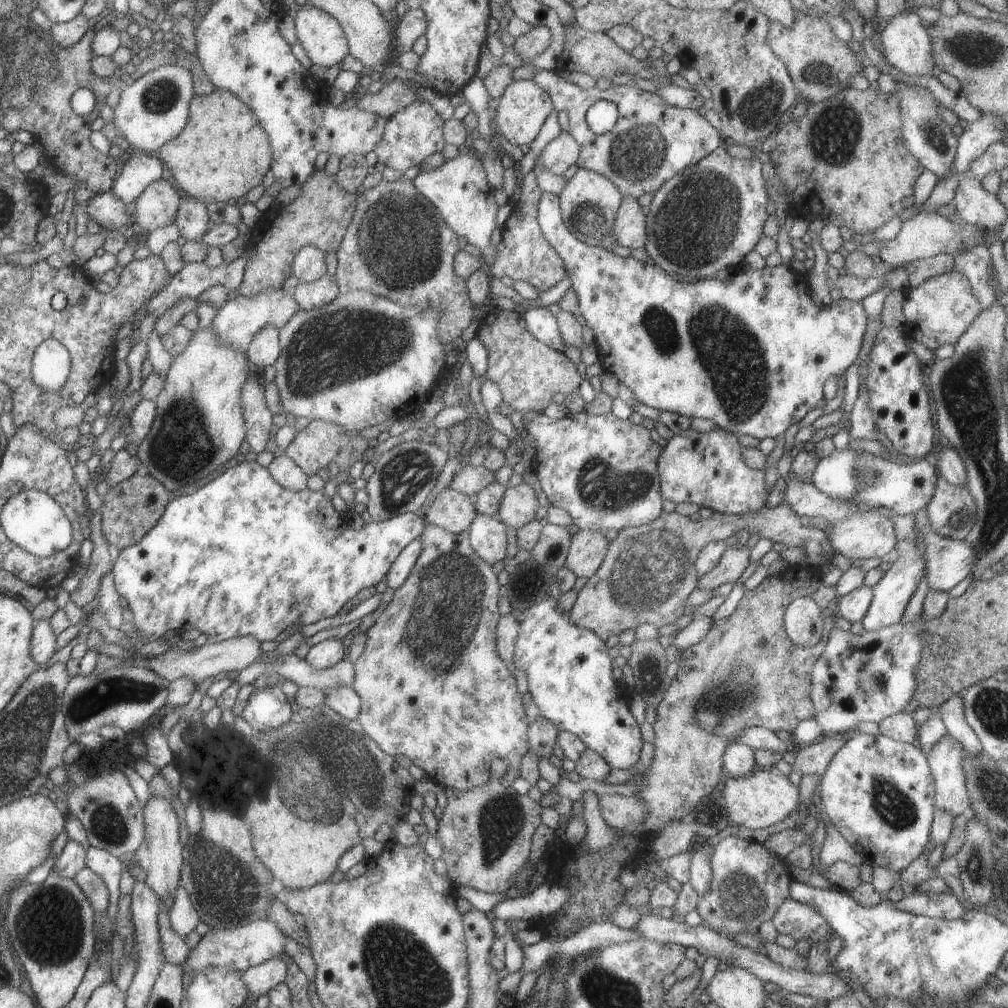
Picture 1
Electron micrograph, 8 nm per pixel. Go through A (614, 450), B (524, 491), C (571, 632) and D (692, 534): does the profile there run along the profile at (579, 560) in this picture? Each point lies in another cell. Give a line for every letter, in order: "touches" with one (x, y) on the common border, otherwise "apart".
A: touches (590, 530)
B: apart
C: apart
D: touches (600, 561)

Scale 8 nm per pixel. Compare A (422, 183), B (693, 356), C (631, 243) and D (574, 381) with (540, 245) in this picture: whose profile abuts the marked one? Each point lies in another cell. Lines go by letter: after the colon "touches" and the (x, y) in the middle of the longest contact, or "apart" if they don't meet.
A: touches (493, 259)
B: touches (546, 239)
C: apart
D: apart

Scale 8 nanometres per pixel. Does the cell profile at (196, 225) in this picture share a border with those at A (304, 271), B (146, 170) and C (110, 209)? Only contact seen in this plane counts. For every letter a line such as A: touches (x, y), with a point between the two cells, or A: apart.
A: apart
B: apart
C: apart

